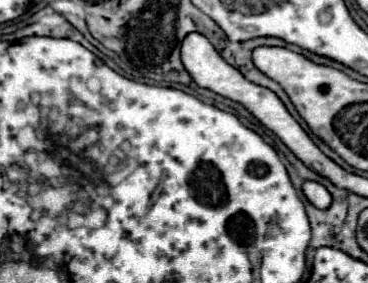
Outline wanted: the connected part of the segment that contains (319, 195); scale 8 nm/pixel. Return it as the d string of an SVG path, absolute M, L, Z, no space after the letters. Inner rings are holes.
M305 181L303 183L303 195L317 207L327 209L331 205L331 193L317 181Z

